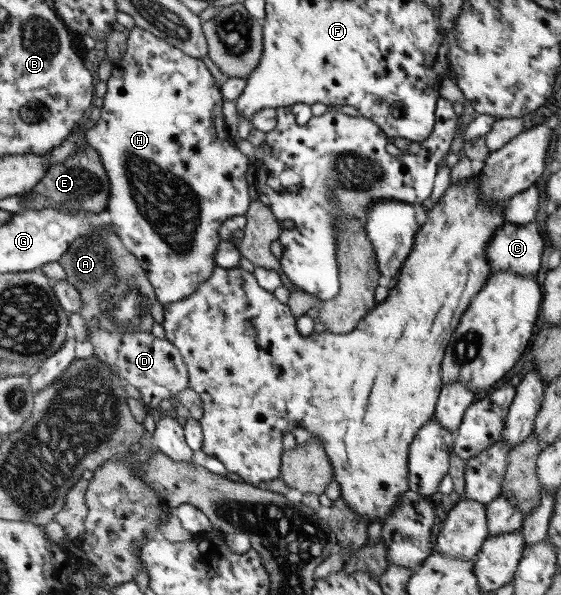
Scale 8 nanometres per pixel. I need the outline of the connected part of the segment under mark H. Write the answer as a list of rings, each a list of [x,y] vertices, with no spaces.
[[[133,26],[126,39],[126,50],[119,58],[119,63],[112,66],[111,76],[105,85],[106,91],[100,100],[102,101],[100,116],[92,127],[85,129],[85,141],[99,155],[99,160],[103,165],[102,169],[109,183],[105,210],[109,214],[110,228],[145,271],[145,277],[154,290],[156,301],[163,308],[166,304],[187,299],[212,274],[216,265],[214,263],[214,250],[219,242],[219,223],[231,217],[244,215],[248,209],[250,200],[247,195],[246,172],[251,164],[249,164],[247,157],[234,146],[235,140],[227,132],[221,114],[222,96],[220,90],[200,59],[187,56],[184,52],[175,49],[173,45]]]

